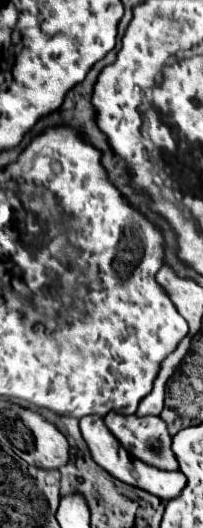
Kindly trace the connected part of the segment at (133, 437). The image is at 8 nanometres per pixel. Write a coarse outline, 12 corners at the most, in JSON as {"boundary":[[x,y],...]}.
{"boundary":[[105,415],[129,453],[179,469],[161,417]]}

